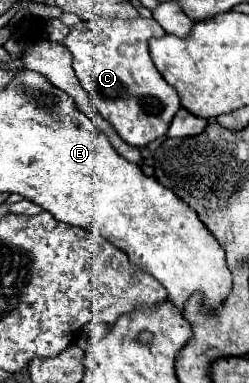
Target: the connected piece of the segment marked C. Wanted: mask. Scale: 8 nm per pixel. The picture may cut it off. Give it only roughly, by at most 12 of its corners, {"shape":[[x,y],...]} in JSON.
{"shape":[[151,19],[79,21],[63,45],[91,105],[147,147],[181,109]]}

